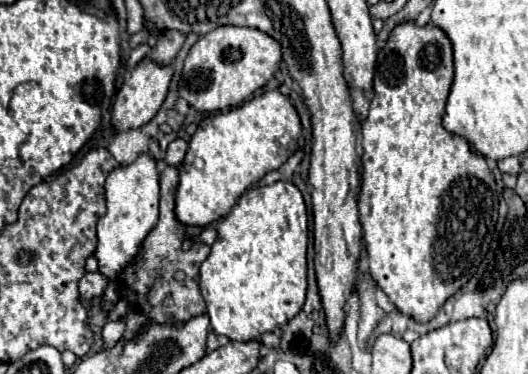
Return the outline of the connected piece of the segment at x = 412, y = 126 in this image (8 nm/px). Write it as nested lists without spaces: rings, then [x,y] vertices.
[[[404,20],[402,24],[394,26],[394,30],[390,32],[386,46],[378,52],[378,62],[376,62],[376,74],[374,74],[374,98],[370,104],[370,112],[366,122],[362,124],[362,186],[360,186],[360,194],[358,194],[358,210],[360,210],[360,224],[364,230],[364,244],[368,250],[368,258],[370,258],[370,274],[376,280],[378,288],[382,288],[386,292],[386,296],[392,300],[392,304],[412,316],[418,322],[426,322],[430,320],[438,308],[454,294],[460,290],[462,284],[466,284],[470,280],[470,276],[474,274],[474,268],[478,266],[478,260],[482,260],[482,256],[488,252],[490,248],[490,240],[492,240],[492,232],[498,220],[498,196],[496,196],[496,184],[494,184],[494,176],[486,166],[486,160],[480,158],[478,154],[474,154],[468,146],[466,140],[462,140],[460,136],[448,132],[442,126],[442,114],[444,114],[444,106],[452,88],[452,80],[454,80],[454,56],[452,56],[452,42],[446,36],[446,32],[434,24],[426,24],[426,26],[418,26],[412,20]]]

